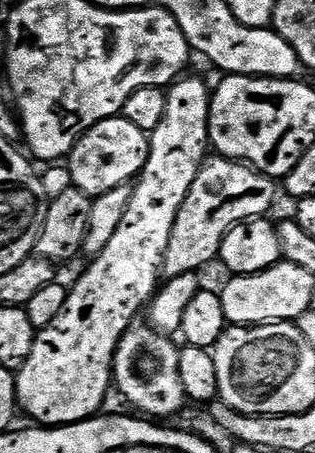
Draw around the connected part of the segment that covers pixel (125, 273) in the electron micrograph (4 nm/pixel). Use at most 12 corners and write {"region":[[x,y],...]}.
{"region":[[169,86],[108,247],[16,373],[42,427],[95,416],[208,157],[211,86]]}

